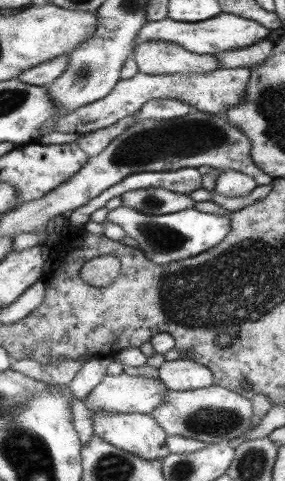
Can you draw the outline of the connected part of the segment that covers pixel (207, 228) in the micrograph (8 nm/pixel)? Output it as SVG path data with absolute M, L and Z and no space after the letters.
M121 205L108 211L105 220L119 225L125 236L129 236L137 242L136 248L149 261L157 265L165 265L183 258L194 257L217 246L225 238L229 226L229 215L221 216L200 212L193 207L179 210L176 213L149 216L144 212L141 213Z

